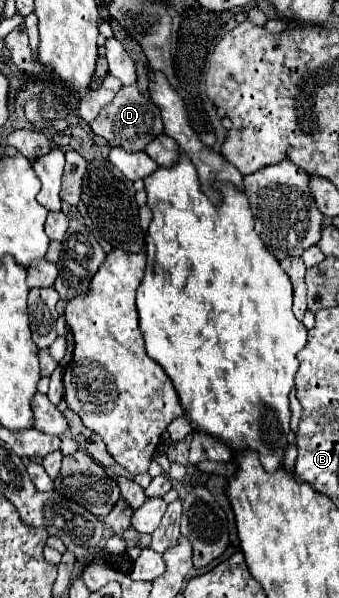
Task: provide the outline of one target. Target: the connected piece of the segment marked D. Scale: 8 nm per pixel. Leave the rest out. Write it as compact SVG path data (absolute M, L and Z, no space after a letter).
M136 83L124 85L116 93L112 103L108 103L108 107L104 107L104 111L100 111L100 115L90 123L90 129L94 135L104 137L110 143L110 147L122 147L128 151L142 151L148 145L148 139L154 139L160 133L164 133L158 107L138 91Z

